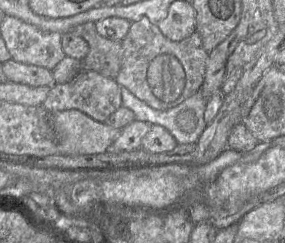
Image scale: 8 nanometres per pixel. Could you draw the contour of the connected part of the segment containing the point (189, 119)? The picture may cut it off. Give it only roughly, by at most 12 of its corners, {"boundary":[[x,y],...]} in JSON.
{"boundary":[[121,86],[122,106],[163,126],[178,144],[197,143],[207,126],[200,92],[155,110]]}

